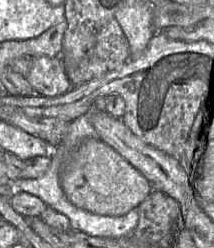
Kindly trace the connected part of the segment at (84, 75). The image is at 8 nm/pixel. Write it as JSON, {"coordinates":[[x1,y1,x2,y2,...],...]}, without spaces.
{"coordinates":[[115,18,94,30,84,56,76,64,66,64,65,72,72,86,82,84,119,69,130,58,127,39]]}

